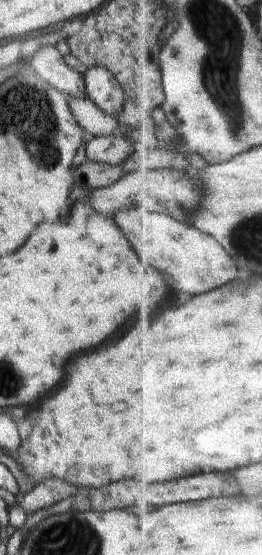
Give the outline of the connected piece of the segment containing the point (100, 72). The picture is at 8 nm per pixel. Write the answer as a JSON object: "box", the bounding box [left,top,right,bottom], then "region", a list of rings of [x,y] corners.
{"box":[83,67,126,118],"region":[[[92,67],[83,74],[84,97],[90,99],[104,113],[118,118],[126,96],[120,83],[106,67]]]}

